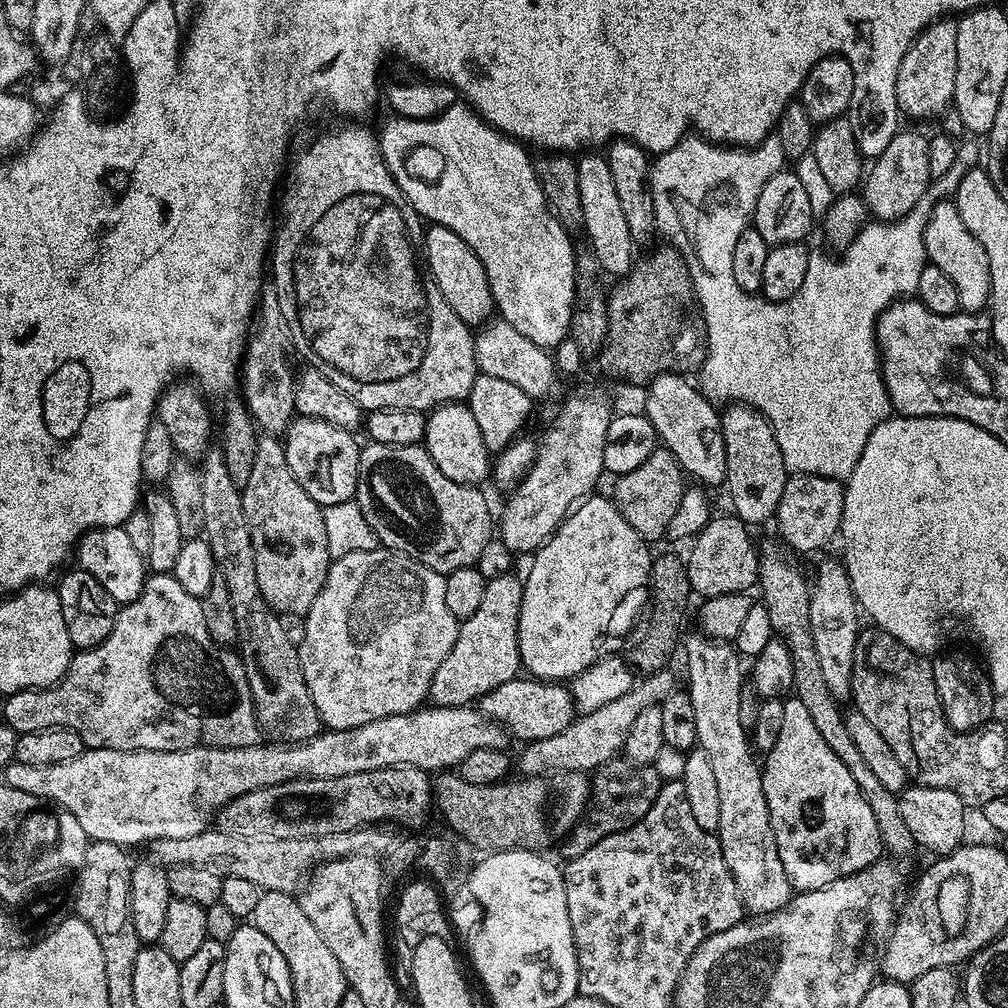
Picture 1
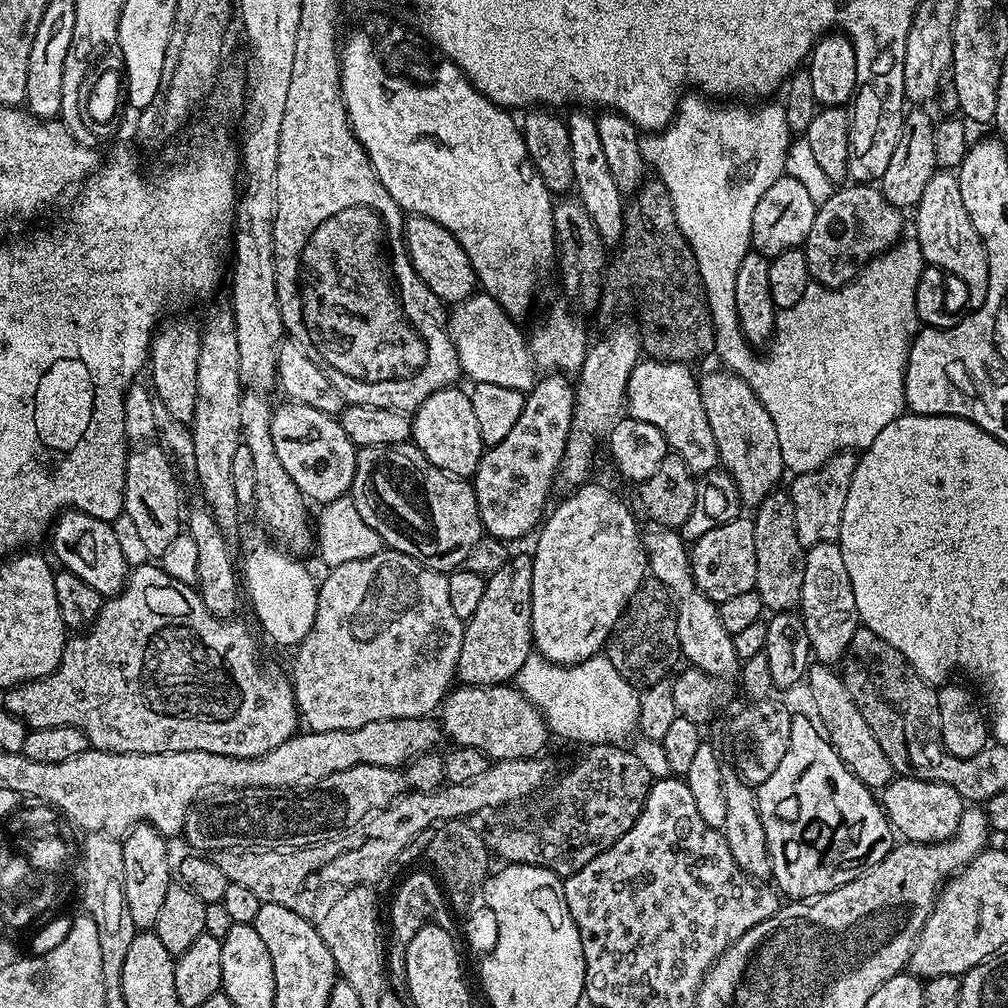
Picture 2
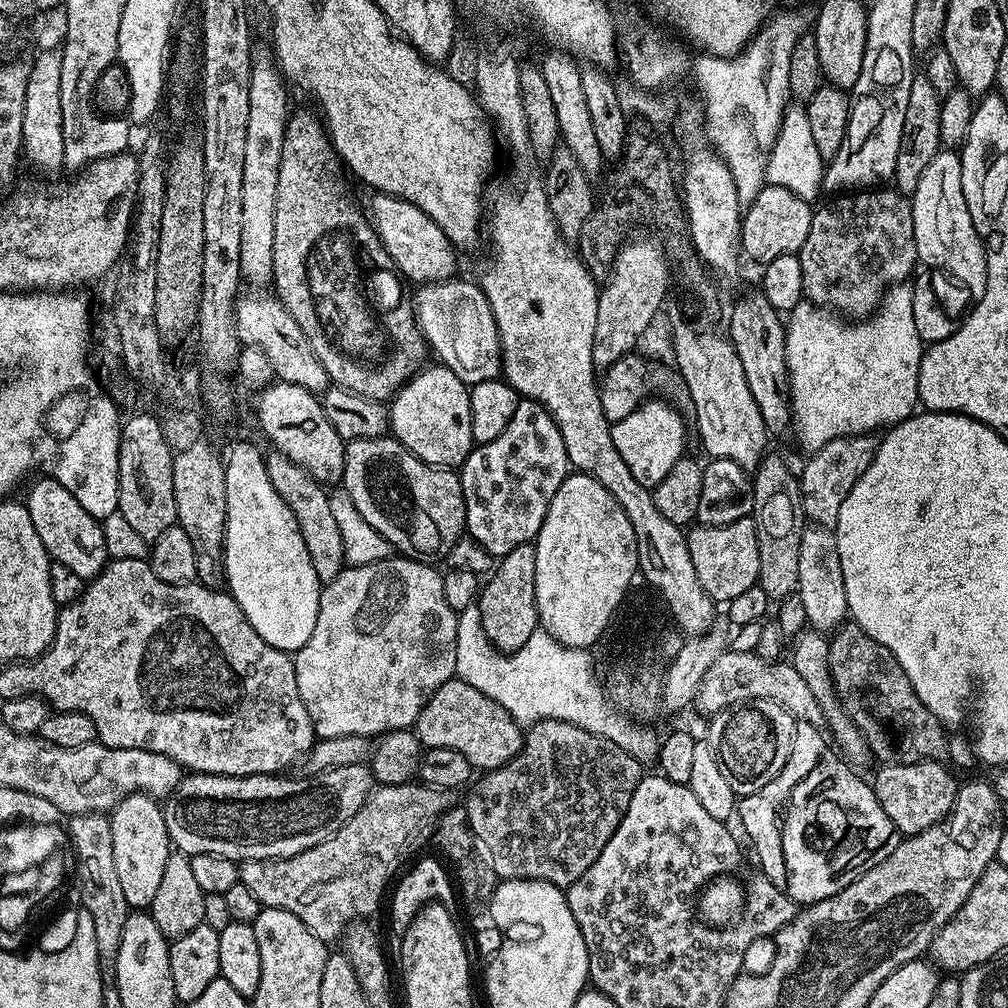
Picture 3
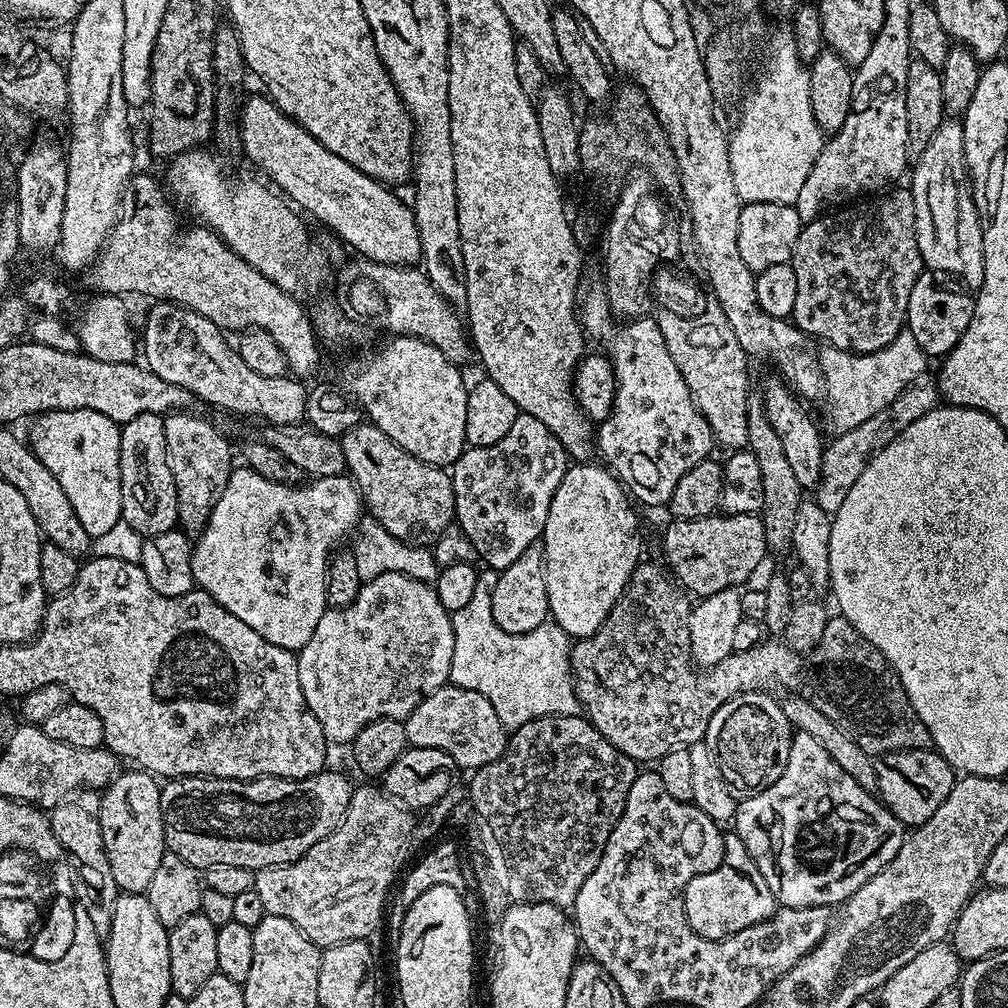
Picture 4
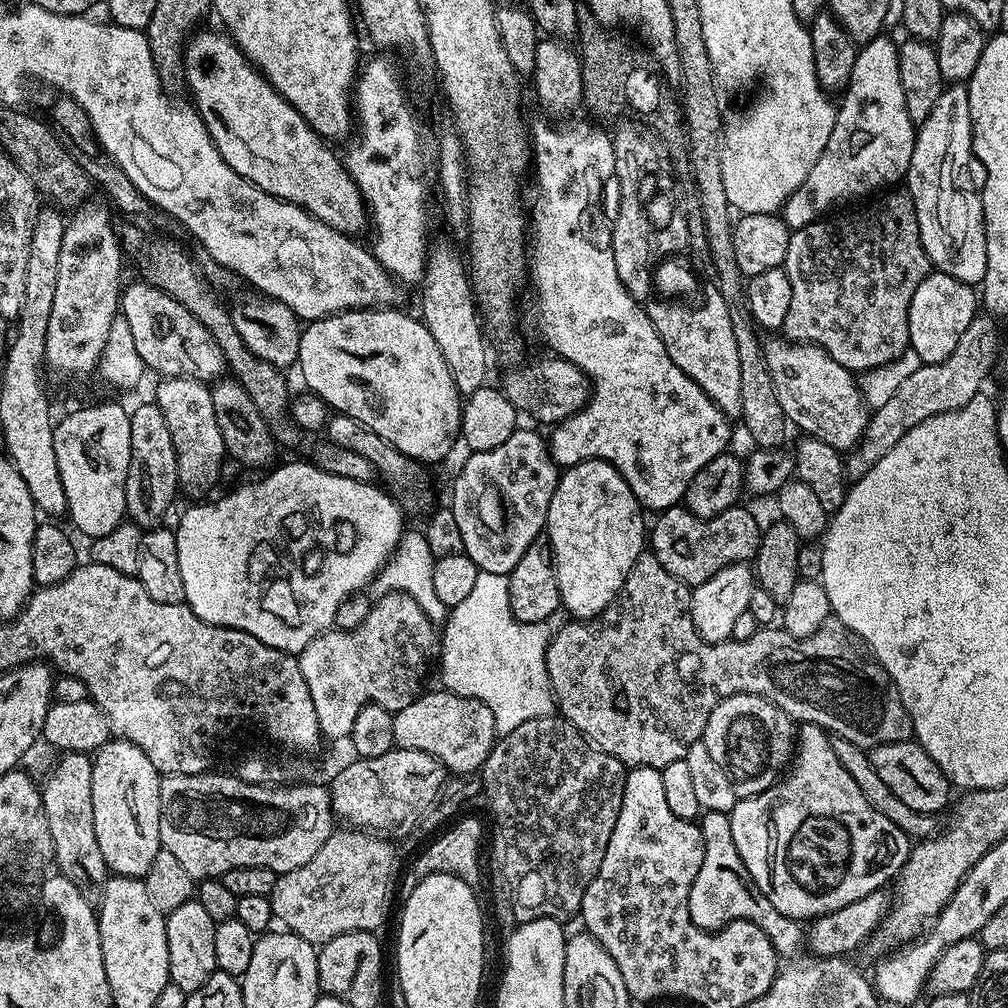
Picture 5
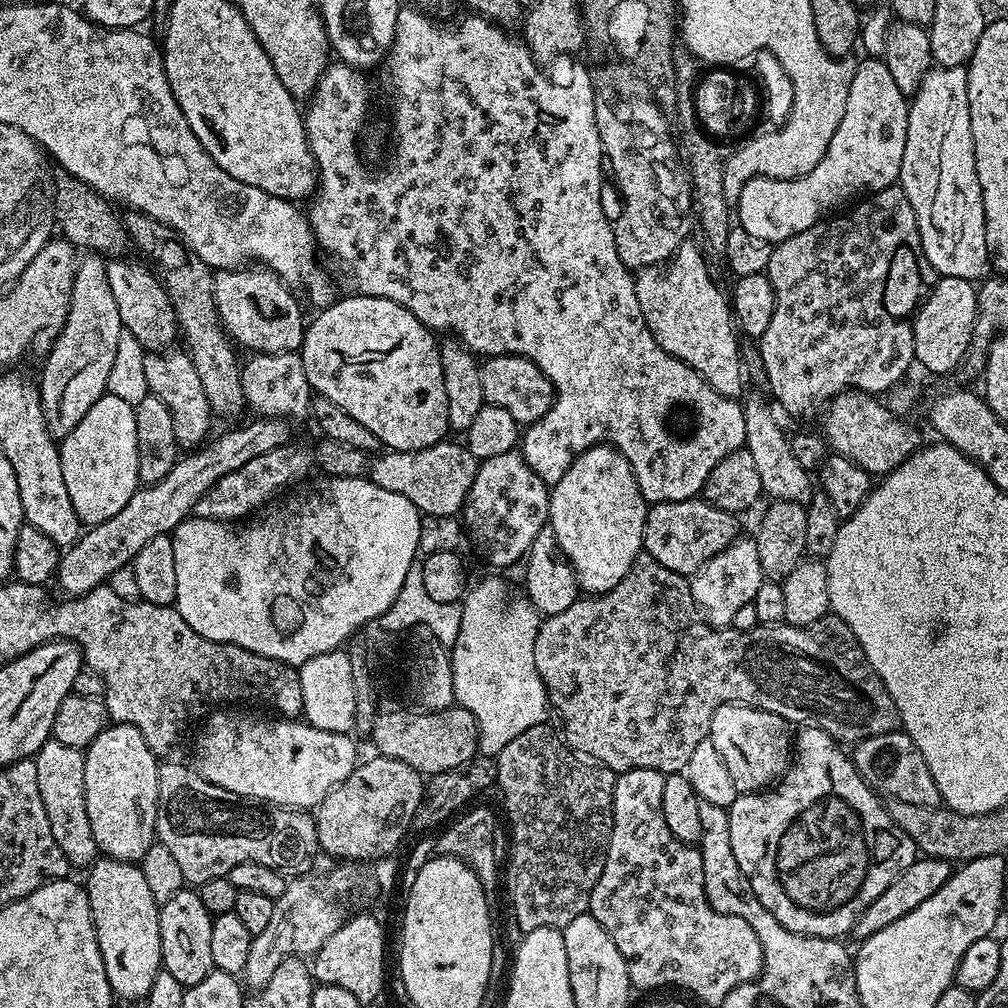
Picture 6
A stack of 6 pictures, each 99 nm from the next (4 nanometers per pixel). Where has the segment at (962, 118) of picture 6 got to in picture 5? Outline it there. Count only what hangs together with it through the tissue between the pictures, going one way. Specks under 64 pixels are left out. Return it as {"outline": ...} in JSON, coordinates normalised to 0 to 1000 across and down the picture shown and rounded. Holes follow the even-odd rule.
{"outline":[[[940,83],[931,101],[927,101],[923,117],[909,127],[899,189],[909,201],[913,239],[922,259],[932,269],[972,284],[978,272],[978,232],[973,191],[969,180],[967,183],[960,172],[963,163],[966,163],[966,152],[960,89],[956,83]]]}

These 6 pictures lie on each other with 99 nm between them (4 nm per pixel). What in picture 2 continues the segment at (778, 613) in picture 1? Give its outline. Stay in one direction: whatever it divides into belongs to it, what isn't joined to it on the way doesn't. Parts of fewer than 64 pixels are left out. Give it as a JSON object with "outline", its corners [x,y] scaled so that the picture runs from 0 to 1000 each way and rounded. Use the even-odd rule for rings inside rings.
{"outline":[[[781,487],[765,488],[748,504],[748,554],[752,558],[749,586],[756,593],[763,608],[785,607],[793,604],[796,593],[796,569],[798,568],[799,544],[792,538],[792,524],[788,522],[788,498]]]}

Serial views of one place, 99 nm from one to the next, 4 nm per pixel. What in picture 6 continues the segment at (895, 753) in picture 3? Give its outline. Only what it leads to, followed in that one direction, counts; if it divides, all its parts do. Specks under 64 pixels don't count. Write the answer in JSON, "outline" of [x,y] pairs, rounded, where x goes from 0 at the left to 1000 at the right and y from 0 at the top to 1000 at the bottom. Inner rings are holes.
{"outline":[[[638,546],[633,550],[629,562],[625,562],[621,573],[613,577],[613,581],[609,581],[603,587],[572,593],[568,599],[562,601],[562,605],[558,605],[558,609],[541,611],[537,614],[534,633],[530,633],[530,661],[534,661],[534,669],[544,687],[547,705],[556,713],[554,722],[560,737],[576,751],[598,758],[612,768],[630,762],[653,764],[660,768],[678,767],[685,756],[685,748],[688,748],[692,736],[703,733],[706,725],[706,709],[708,704],[712,704],[712,700],[717,698],[743,698],[746,702],[755,702],[772,708],[787,719],[814,722],[822,726],[830,736],[838,736],[837,734],[848,736],[867,732],[871,728],[888,726],[894,721],[891,700],[887,700],[887,692],[883,692],[883,685],[879,685],[867,661],[863,661],[851,633],[843,625],[843,621],[839,621],[834,611],[822,609],[812,613],[812,617],[799,623],[780,618],[752,621],[743,627],[725,621],[708,623],[696,614],[687,592],[686,578],[669,565],[661,565],[657,558],[653,558],[645,549]]]}

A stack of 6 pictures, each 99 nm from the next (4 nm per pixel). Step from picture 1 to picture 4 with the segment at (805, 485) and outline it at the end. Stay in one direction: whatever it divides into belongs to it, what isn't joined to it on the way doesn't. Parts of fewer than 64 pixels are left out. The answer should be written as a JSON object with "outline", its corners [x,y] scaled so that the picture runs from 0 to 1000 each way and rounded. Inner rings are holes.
{"outline":[[[918,371],[911,374],[904,383],[895,387],[895,391],[891,391],[891,395],[887,395],[887,399],[883,399],[883,403],[879,403],[879,407],[871,407],[871,411],[859,415],[855,423],[847,423],[847,427],[826,432],[826,437],[822,436],[818,439],[815,470],[808,485],[808,495],[812,502],[815,502],[815,506],[828,510],[831,502],[835,502],[835,497],[839,495],[839,490],[843,490],[843,482],[847,482],[847,478],[851,478],[855,471],[855,466],[859,466],[861,457],[876,444],[883,442],[883,438],[887,438],[887,435],[891,435],[891,431],[895,431],[895,427],[899,427],[903,419],[911,419],[911,415],[930,404],[931,381],[923,373]]]}

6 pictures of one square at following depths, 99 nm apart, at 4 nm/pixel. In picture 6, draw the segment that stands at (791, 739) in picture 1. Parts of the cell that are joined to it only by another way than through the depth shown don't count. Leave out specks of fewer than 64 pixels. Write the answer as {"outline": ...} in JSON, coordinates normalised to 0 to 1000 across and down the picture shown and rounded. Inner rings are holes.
{"outline":[[[805,720],[795,721],[791,726],[794,727],[789,727],[788,730],[788,749],[785,751],[784,761],[773,777],[761,784],[731,789],[730,795],[721,803],[724,812],[724,839],[728,839],[728,851],[732,851],[732,859],[744,875],[752,895],[756,895],[758,901],[764,903],[780,923],[788,923],[797,929],[814,929],[820,933],[837,931],[837,928],[840,930],[844,926],[859,899],[863,899],[863,895],[867,895],[867,891],[871,891],[871,887],[875,887],[875,883],[883,879],[885,872],[910,852],[911,842],[909,836],[885,814],[880,801],[874,800],[874,791],[853,771],[853,765],[845,758],[844,749],[833,743],[836,741],[822,726]]]}

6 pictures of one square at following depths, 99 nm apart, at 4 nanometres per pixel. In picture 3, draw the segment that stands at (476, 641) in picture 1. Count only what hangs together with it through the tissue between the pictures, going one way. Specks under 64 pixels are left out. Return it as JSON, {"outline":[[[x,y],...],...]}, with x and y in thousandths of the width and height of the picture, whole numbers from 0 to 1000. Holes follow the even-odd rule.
{"outline":[[[531,539],[511,542],[510,546],[495,553],[486,570],[479,576],[474,592],[478,621],[482,625],[485,637],[496,647],[509,647],[522,641],[526,629],[534,626],[530,589],[531,557]]]}

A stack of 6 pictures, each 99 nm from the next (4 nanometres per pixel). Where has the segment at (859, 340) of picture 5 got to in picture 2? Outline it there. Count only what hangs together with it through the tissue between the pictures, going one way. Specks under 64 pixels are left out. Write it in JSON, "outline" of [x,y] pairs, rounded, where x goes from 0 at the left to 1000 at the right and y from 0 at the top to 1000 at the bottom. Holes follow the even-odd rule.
{"outline":[[[845,181],[830,186],[823,197],[811,205],[808,224],[804,224],[804,232],[796,243],[803,275],[818,286],[842,282],[865,255],[881,249],[892,239],[898,229],[897,218],[893,214],[896,214],[894,207],[879,200],[872,186],[864,182]]]}

